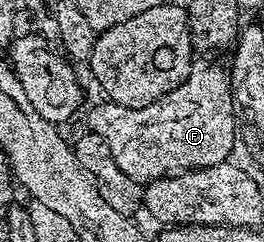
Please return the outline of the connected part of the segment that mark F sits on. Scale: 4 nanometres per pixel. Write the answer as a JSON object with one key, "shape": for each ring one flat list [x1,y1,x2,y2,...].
{"shape":[[195,62,186,75,186,80,152,105,128,109,126,106,102,101,89,113,88,125,89,132,100,137,111,150,112,159,119,169,140,185,164,176,182,175,184,172,225,163,233,154,235,135,234,99,229,74,224,67,214,63]]}

